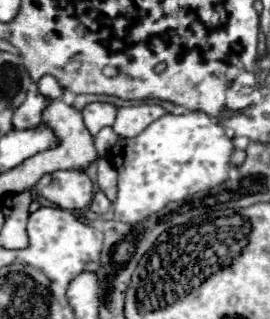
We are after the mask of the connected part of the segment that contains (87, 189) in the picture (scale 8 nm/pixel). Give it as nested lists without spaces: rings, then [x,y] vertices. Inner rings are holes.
[[[58,170],[40,178],[34,186],[36,194],[64,210],[82,210],[92,202],[92,182],[84,172]]]

